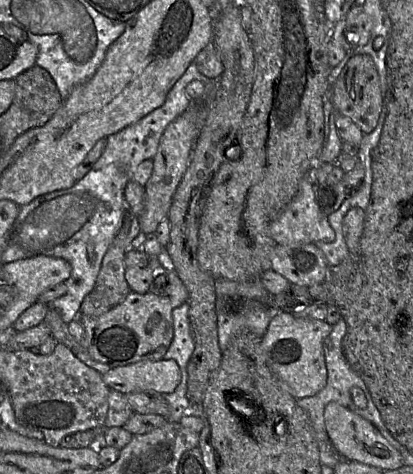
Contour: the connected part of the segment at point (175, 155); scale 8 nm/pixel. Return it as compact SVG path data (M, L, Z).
M185 110L165 128L152 159L152 175L144 187L144 208L137 217L140 231L144 234L154 233L159 223L167 218L173 195L186 171L197 135L195 117L189 110Z

